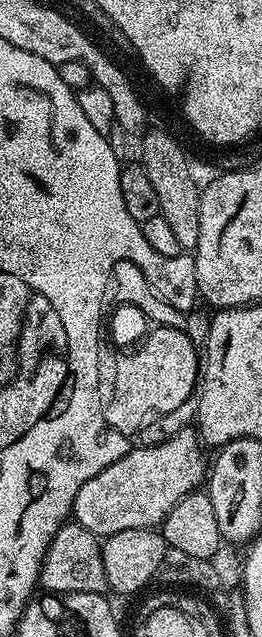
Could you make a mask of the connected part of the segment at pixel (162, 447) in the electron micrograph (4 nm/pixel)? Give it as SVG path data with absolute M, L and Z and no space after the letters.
M192 428L179 431L175 439L167 439L167 443L158 445L141 445L137 449L130 448L123 459L111 463L95 479L87 479L83 487L79 487L79 495L75 495L73 500L72 520L76 524L87 527L98 539L104 539L115 535L119 531L131 531L132 529L152 529L160 526L165 516L183 499L187 494L194 492L197 485L206 480L207 477L207 457L203 452L203 446L198 434Z

